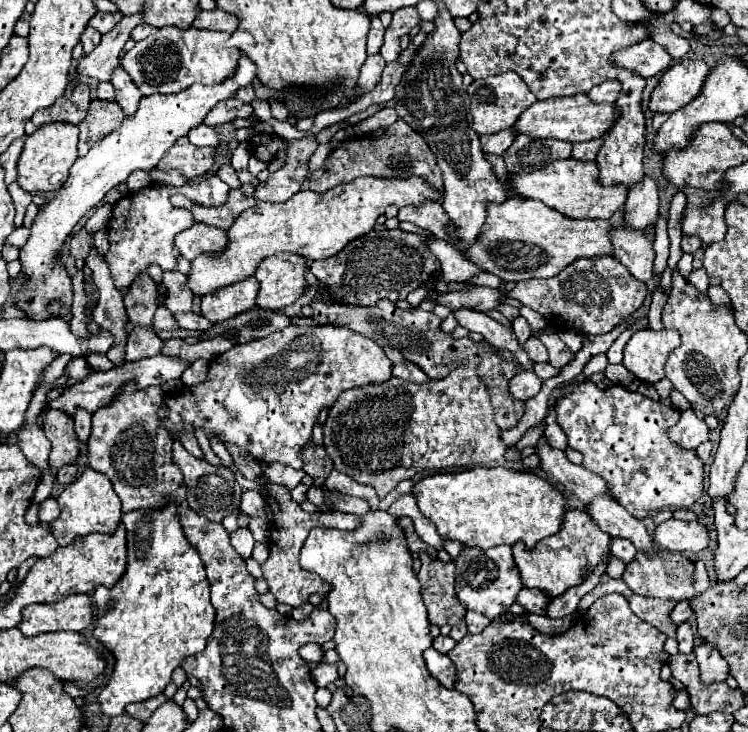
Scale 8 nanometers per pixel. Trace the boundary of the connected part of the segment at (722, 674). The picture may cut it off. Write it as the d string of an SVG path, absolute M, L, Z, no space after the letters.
M701 643L695 647L695 657L697 657L697 663L701 667L701 679L705 683L711 683L711 681L725 681L727 675L729 675L729 665L727 661L721 657L719 649L711 643Z

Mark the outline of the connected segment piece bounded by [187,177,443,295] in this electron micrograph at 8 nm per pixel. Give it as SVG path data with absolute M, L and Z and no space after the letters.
M359 177L351 183L337 185L325 193L299 191L285 203L265 203L259 201L249 211L243 211L233 227L227 231L229 247L221 253L221 257L201 255L191 265L191 275L187 279L189 287L195 295L207 295L215 289L237 283L239 279L247 279L255 273L257 265L279 251L305 255L305 259L327 259L345 249L345 245L353 239L365 237L373 231L377 217L381 217L387 205L401 207L419 207L427 201L441 201L443 191L429 187L425 179L383 179L383 177Z

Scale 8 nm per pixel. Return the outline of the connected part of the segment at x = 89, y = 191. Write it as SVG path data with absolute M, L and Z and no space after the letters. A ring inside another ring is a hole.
M241 55L239 67L237 67L235 75L233 75L231 79L227 79L225 83L219 83L219 85L199 85L199 83L197 83L197 85L193 85L193 87L187 87L187 89L181 91L181 93L143 97L143 99L139 101L137 113L131 115L131 117L127 117L117 131L113 131L111 135L107 135L103 141L95 143L85 157L79 157L79 159L75 161L75 165L71 167L69 179L63 183L61 191L57 191L57 195L55 195L47 205L41 205L41 207L39 207L39 213L37 213L37 217L35 217L35 221L33 221L33 227L31 227L31 235L29 235L27 243L19 249L21 271L23 271L23 275L27 277L27 283L13 295L11 303L13 303L17 309L21 309L27 319L41 321L41 319L61 317L61 319L65 319L65 321L71 321L71 317L73 317L73 313L71 313L71 305L73 305L73 285L71 285L71 277L69 277L69 273L67 273L67 269L65 269L65 263L59 261L59 257L61 257L61 253L63 253L63 247L65 247L67 237L73 233L73 227L81 221L81 217L83 217L87 211L91 211L93 207L97 207L97 205L101 203L101 199L105 197L105 193L107 193L109 189L113 189L117 183L127 181L127 177L131 175L131 171L137 171L137 169L141 169L141 171L151 171L151 169L159 163L159 159L165 155L165 151L169 151L169 149L175 145L175 141L177 141L179 137L185 137L185 135L189 133L189 129L193 129L193 127L197 127L197 125L203 123L205 115L211 111L211 107L213 107L215 103L233 97L233 95L237 93L237 89L241 89L241 87L251 85L251 87L255 89L255 85L253 85L253 83L257 83L257 77L255 77L255 75L257 75L257 69L255 69L253 63L249 61L249 57ZM53 301L61 301L65 311L63 311L63 313L57 313L57 315L51 315L51 313L47 311L47 307L49 307Z

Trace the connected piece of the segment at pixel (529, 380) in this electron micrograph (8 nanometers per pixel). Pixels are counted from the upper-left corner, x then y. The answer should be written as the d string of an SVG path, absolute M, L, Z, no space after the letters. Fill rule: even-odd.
M521 371L513 377L513 383L509 383L509 393L515 399L527 401L539 393L541 385L543 385L543 379L533 375L533 371Z

